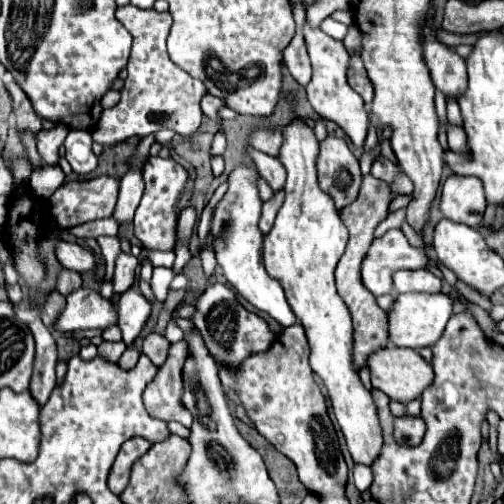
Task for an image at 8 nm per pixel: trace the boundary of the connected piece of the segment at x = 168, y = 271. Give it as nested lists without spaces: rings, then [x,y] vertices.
[[[154,268],[154,274],[152,274],[152,280],[150,280],[150,286],[152,286],[152,292],[154,296],[158,298],[158,302],[164,302],[166,296],[168,296],[168,286],[170,282],[174,280],[174,270],[172,268]]]

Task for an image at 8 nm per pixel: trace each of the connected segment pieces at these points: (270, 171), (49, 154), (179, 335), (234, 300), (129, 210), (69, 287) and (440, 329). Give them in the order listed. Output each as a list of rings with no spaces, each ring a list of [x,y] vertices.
[[[250,148],[248,152],[250,152],[250,156],[252,156],[252,162],[254,162],[258,174],[270,184],[270,188],[272,188],[274,192],[282,190],[282,188],[284,188],[284,182],[286,182],[286,170],[284,170],[284,166],[280,164],[280,160],[274,158],[274,156],[268,156],[268,154],[264,154],[264,152],[252,150],[252,148]]]
[[[56,124],[52,130],[40,130],[36,138],[38,154],[44,158],[46,164],[58,164],[58,150],[64,144],[64,138],[68,134],[66,124]]]
[[[180,302],[180,304],[178,304],[178,308],[172,312],[172,318],[170,318],[168,328],[166,328],[166,334],[164,334],[172,344],[184,338],[184,332],[182,332],[182,328],[178,326],[178,320],[180,320],[180,318],[178,318],[178,310],[180,310],[182,306],[186,306],[186,302]]]
[[[218,282],[218,284],[208,286],[206,292],[198,298],[196,306],[198,306],[198,312],[192,318],[192,322],[200,328],[200,332],[204,336],[204,342],[210,348],[210,354],[218,362],[238,366],[246,356],[270,348],[274,338],[276,338],[270,324],[264,318],[260,318],[258,314],[246,310],[240,304],[236,292],[228,284]]]
[[[126,172],[120,178],[120,192],[118,192],[118,202],[116,202],[112,218],[118,224],[132,222],[134,212],[140,204],[140,198],[142,198],[142,176],[140,176],[140,172]]]
[[[74,270],[62,272],[60,278],[58,278],[58,292],[60,292],[62,296],[72,294],[72,292],[78,290],[80,286],[82,286],[82,276],[80,276],[78,272],[74,272]]]
[[[398,294],[392,310],[388,310],[388,334],[396,346],[422,350],[426,346],[434,346],[446,328],[448,318],[452,316],[454,298],[450,294]]]

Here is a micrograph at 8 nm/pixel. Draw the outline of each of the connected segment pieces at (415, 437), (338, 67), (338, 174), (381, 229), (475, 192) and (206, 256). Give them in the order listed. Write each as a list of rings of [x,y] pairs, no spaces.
[[[402,416],[394,422],[394,438],[404,446],[416,446],[422,442],[426,426],[422,424],[422,418],[414,416]]]
[[[304,24],[304,40],[308,46],[308,54],[312,60],[312,80],[310,86],[306,86],[308,100],[312,108],[330,122],[336,122],[352,140],[356,148],[364,146],[366,132],[368,132],[368,112],[364,106],[364,100],[358,92],[354,92],[348,84],[348,68],[350,68],[350,54],[346,52],[344,44],[340,40],[330,38],[320,28],[310,28]]]
[[[328,136],[320,142],[318,154],[318,182],[320,188],[332,196],[336,210],[352,204],[360,192],[360,164],[342,138]]]
[[[400,208],[400,210],[388,214],[388,218],[384,222],[380,222],[380,226],[376,228],[376,236],[382,236],[390,228],[400,228],[404,222],[406,222],[406,210]]]
[[[452,174],[442,186],[440,210],[454,222],[468,224],[470,228],[480,228],[486,210],[482,182],[474,176]]]
[[[210,248],[202,252],[202,266],[204,266],[204,276],[210,278],[214,268],[216,268],[216,258],[214,258],[214,252]]]

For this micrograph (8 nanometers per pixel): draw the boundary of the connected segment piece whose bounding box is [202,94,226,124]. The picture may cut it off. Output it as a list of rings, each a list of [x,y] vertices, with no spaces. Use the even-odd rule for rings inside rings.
[[[206,94],[206,96],[202,98],[202,110],[204,110],[204,114],[206,114],[208,118],[216,120],[218,124],[222,122],[222,120],[220,120],[220,116],[218,116],[218,112],[220,112],[220,108],[224,108],[224,106],[226,106],[226,104],[224,104],[224,100],[220,100],[220,98],[216,98],[216,96]]]

